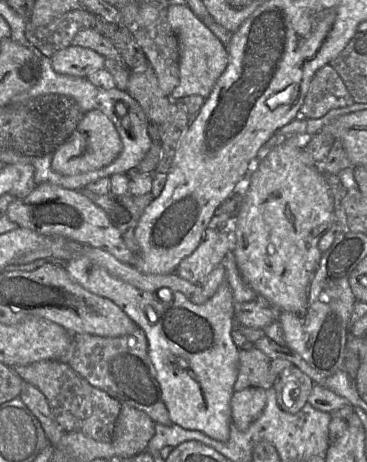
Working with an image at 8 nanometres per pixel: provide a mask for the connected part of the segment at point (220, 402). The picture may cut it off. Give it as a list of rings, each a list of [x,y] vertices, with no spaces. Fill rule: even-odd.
[[[86,256],[70,259],[64,264],[64,268],[72,281],[94,294],[113,301],[144,331],[148,342],[148,354],[172,423],[187,430],[201,431],[210,438],[226,442],[230,436],[231,398],[239,366],[239,348],[231,336],[234,329],[234,298],[229,283],[223,281],[215,294],[204,304],[194,304],[183,293],[168,288],[161,288],[157,292],[138,289],[111,275]]]

